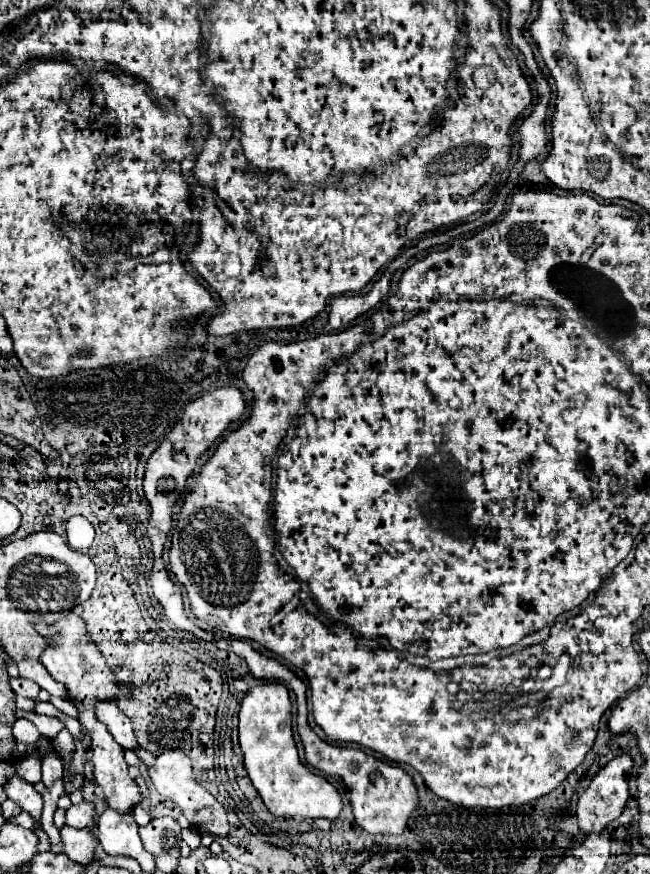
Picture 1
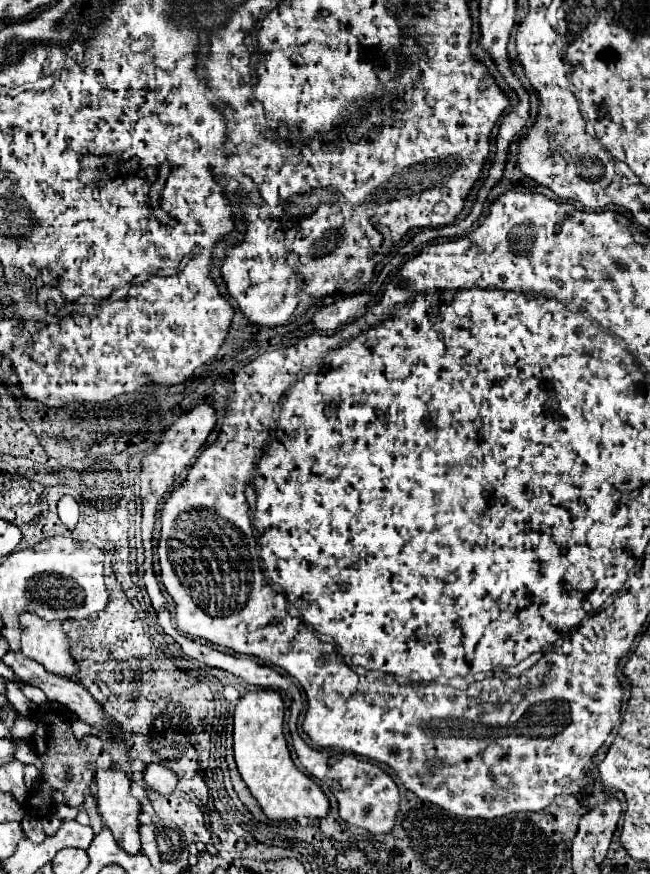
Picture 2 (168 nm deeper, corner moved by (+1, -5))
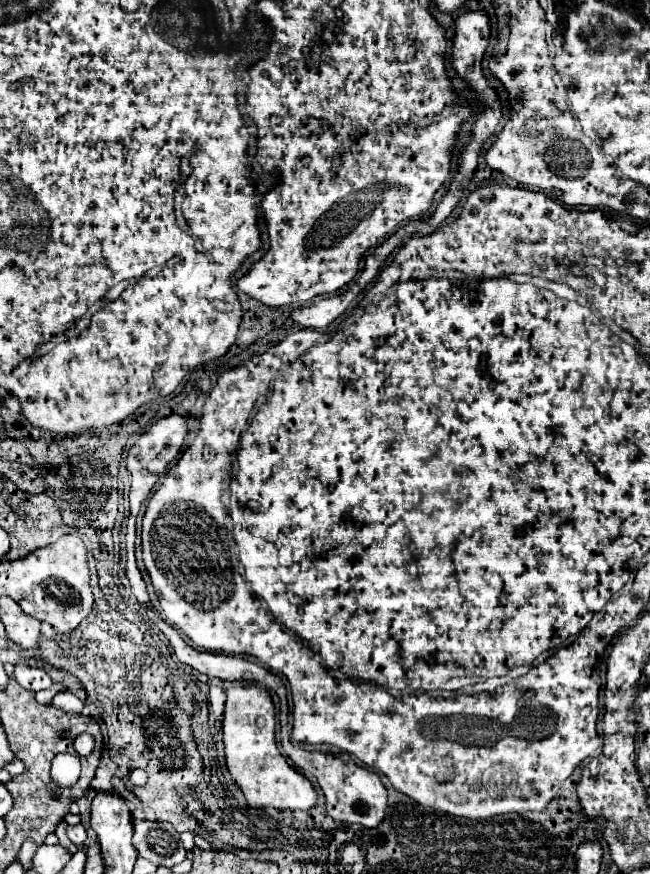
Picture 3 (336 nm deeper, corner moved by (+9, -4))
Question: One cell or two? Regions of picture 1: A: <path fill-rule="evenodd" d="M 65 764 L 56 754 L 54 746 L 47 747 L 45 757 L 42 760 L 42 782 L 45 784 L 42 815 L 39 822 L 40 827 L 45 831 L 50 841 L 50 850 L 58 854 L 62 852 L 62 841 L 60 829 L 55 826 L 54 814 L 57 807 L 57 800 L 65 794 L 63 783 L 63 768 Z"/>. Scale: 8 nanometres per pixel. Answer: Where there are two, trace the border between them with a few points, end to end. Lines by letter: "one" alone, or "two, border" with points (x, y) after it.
A: one

